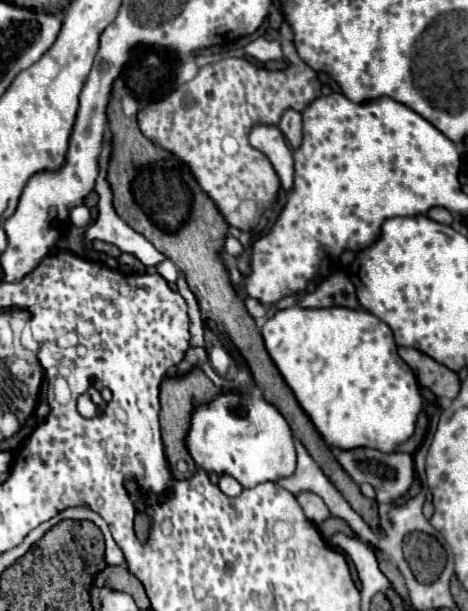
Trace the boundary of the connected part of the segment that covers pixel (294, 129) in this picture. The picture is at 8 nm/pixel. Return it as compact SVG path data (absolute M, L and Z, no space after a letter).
M287 109L281 117L281 121L277 123L277 129L287 137L287 141L293 145L293 149L297 149L301 145L301 113Z

